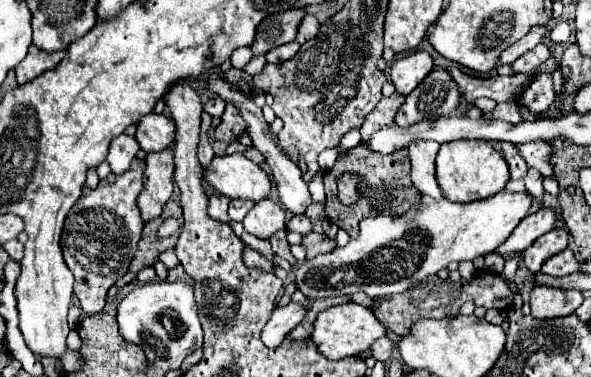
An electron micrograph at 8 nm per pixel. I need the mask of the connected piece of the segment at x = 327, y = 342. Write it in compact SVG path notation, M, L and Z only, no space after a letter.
M350 301L350 303L328 307L326 311L318 313L310 339L316 343L316 349L326 359L344 359L344 357L352 357L352 355L358 355L362 351L368 351L370 345L382 335L386 335L386 329L374 317L374 313L366 307Z

